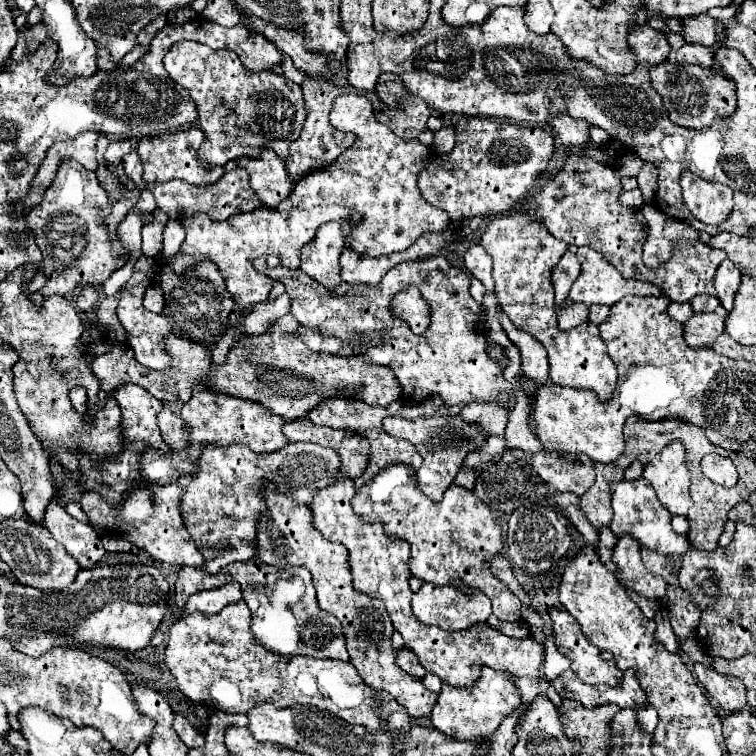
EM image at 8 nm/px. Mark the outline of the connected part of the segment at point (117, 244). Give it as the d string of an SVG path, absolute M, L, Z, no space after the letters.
M100 136L98 142L96 142L96 158L98 158L98 170L96 170L96 176L98 176L98 182L102 184L102 188L106 190L108 198L110 198L110 206L112 206L112 212L108 218L104 218L104 226L108 228L108 234L110 234L110 242L112 242L112 256L114 258L122 258L126 256L124 260L128 262L130 260L130 250L126 246L122 246L116 230L118 230L118 224L134 210L134 204L138 202L140 198L140 190L136 188L136 184L126 176L124 172L124 162L120 160L118 164L110 164L106 158L104 158L104 152L108 148L110 140L106 136Z

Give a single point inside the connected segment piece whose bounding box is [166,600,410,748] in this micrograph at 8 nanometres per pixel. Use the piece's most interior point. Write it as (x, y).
(215, 659)

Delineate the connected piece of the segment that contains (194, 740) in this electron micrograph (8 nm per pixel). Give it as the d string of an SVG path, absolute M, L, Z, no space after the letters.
M176 714L176 718L174 718L174 730L176 730L176 734L180 736L180 740L188 748L200 748L200 746L204 746L204 736L188 722L186 716Z

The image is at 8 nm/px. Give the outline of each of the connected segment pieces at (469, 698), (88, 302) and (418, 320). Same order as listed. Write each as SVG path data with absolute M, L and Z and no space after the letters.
M482 668L482 676L474 688L454 688L450 684L442 684L442 692L438 694L436 706L430 714L430 722L436 730L456 738L456 740L474 740L478 736L490 736L496 732L498 724L520 704L520 692L514 688L514 682L506 672L498 672L492 668Z
M90 286L90 288L82 288L80 296L78 296L78 306L80 310L90 310L96 302L98 302L98 286Z
M408 286L392 298L390 310L396 318L404 320L414 334L424 334L430 326L430 304L422 298L416 286Z

